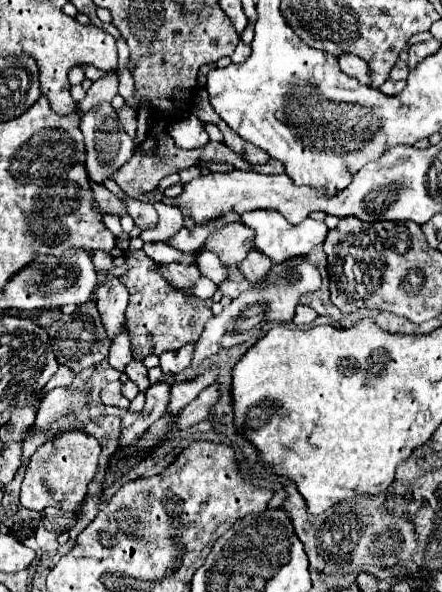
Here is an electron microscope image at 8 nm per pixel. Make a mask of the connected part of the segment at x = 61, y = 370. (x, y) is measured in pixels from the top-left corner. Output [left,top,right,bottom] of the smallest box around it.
[46,366,74,392]

